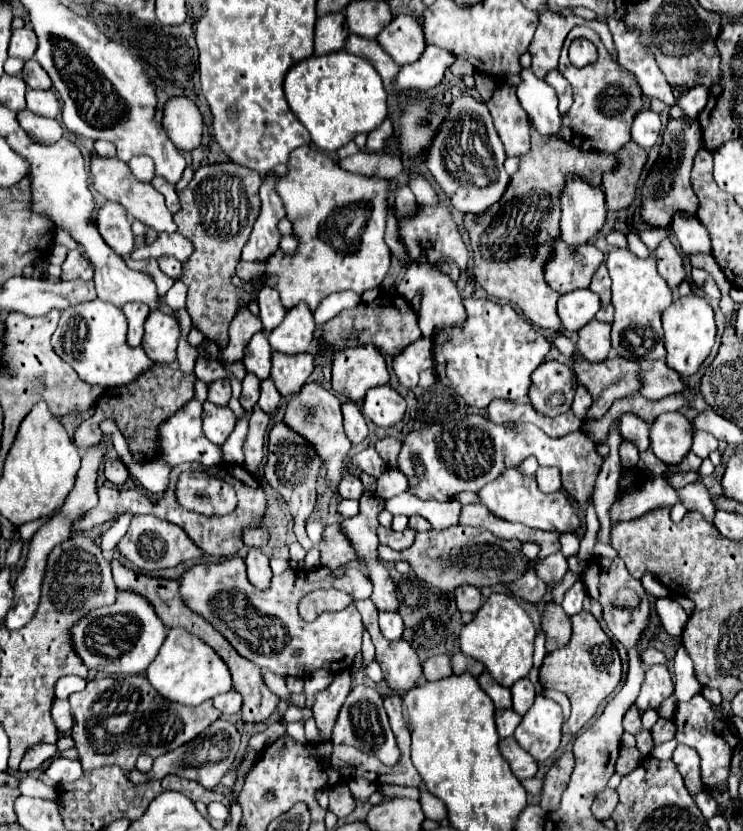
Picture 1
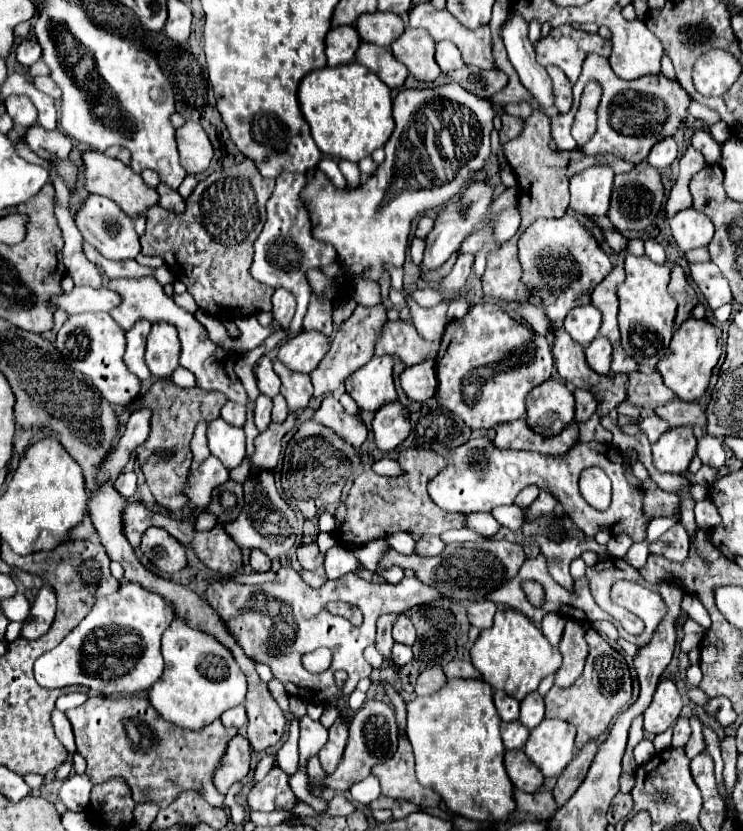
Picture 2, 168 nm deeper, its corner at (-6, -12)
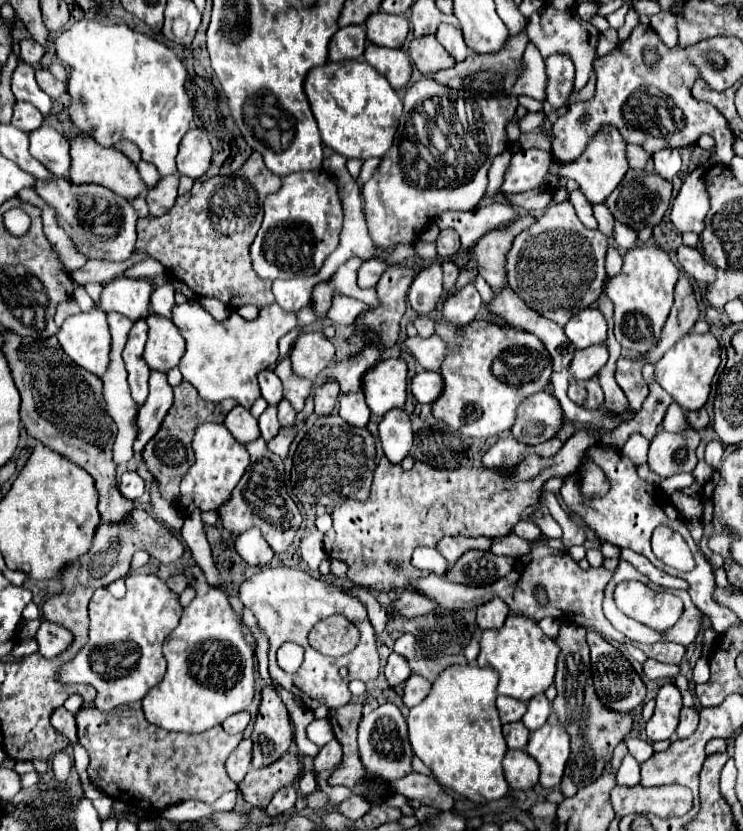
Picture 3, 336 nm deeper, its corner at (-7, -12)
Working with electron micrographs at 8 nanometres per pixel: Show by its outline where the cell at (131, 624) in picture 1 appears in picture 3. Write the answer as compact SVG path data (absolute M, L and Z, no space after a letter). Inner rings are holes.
M129 575L127 595L123 599L111 597L107 589L97 589L89 603L89 641L73 661L61 667L59 679L93 685L97 689L95 707L103 713L141 701L165 677L163 641L179 625L181 613L183 607L177 595L155 575Z

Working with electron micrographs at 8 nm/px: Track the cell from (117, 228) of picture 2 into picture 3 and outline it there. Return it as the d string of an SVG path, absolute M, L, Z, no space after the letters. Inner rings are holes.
M49 177L35 179L35 193L55 209L57 225L65 229L65 233L75 243L75 249L83 253L87 259L105 259L105 261L125 261L131 257L135 249L135 223L137 213L133 205L115 195L111 189L101 185L75 185L65 177Z

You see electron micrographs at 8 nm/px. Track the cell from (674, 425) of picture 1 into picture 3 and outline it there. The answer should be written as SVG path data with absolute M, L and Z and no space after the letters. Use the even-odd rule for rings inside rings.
M685 429L683 433L657 431L651 439L647 465L663 479L677 473L691 473L697 465L697 445L699 435L695 429Z

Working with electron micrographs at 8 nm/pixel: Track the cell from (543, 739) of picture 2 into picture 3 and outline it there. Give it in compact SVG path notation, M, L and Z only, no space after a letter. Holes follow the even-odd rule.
M543 725L541 729L529 735L527 753L539 763L541 777L539 785L545 789L553 789L561 783L565 763L569 759L569 737L559 725Z

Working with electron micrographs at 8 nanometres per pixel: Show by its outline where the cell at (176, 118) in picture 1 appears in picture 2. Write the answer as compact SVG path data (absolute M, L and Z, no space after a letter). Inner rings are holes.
M186 121L182 127L176 129L176 143L180 151L182 167L190 175L198 175L208 169L208 163L214 155L214 149L210 145L210 139L202 125L194 121Z

